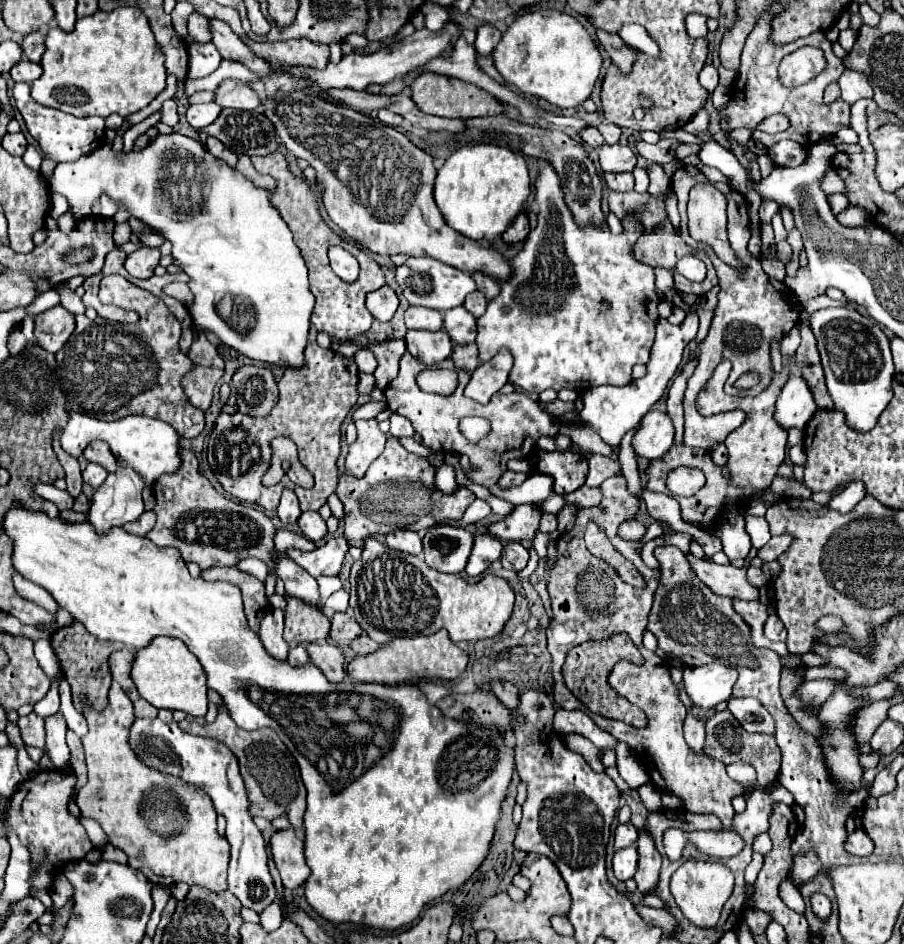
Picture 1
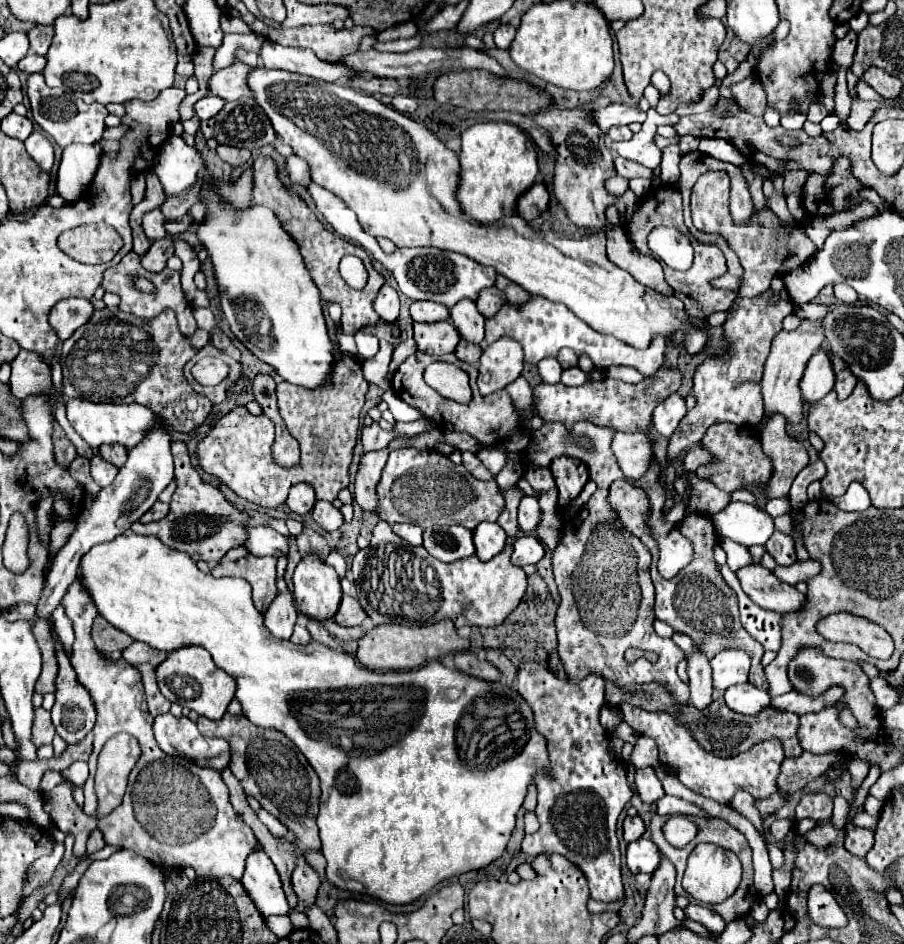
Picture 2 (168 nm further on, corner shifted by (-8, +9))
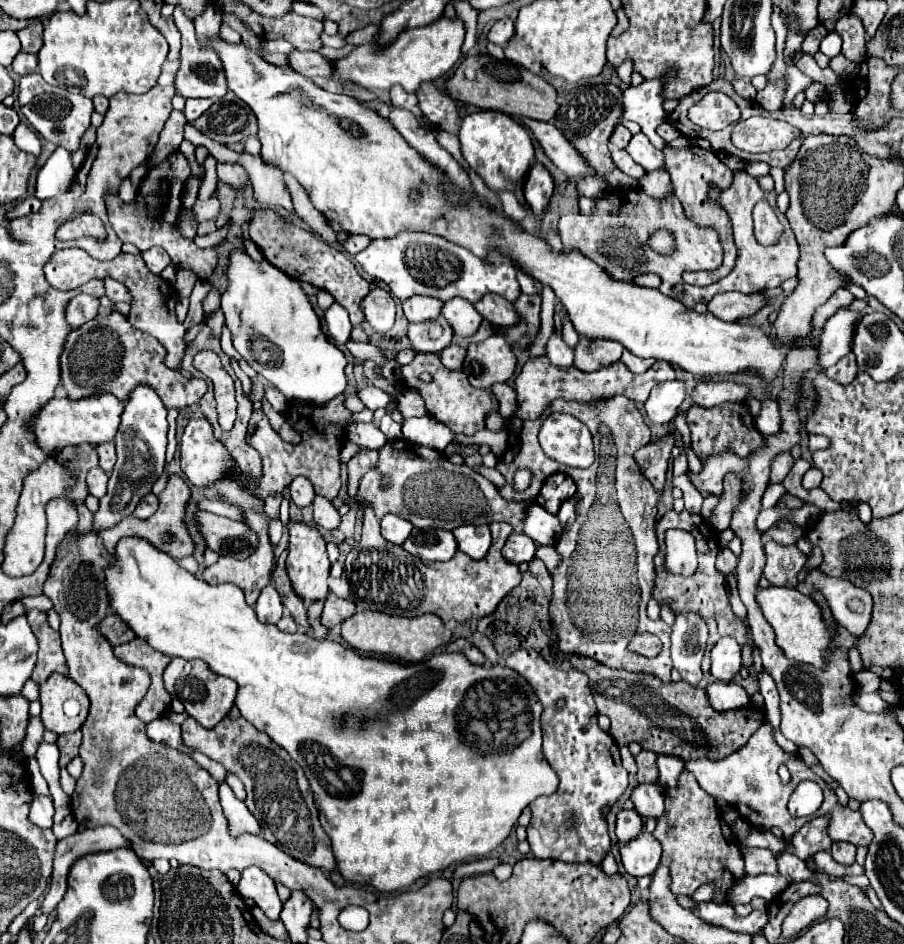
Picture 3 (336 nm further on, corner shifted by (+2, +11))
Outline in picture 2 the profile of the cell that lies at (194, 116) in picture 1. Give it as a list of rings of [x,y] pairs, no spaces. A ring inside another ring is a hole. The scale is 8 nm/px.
[[[208,95],[208,97],[200,99],[200,101],[194,105],[194,111],[196,111],[196,117],[198,117],[200,121],[204,121],[204,119],[214,117],[222,107],[224,107],[224,99],[220,99],[220,97],[216,97],[216,95]]]

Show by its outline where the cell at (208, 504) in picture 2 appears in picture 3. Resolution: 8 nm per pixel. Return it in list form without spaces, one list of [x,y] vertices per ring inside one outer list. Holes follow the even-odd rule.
[[[172,475],[166,483],[166,489],[162,491],[162,499],[160,499],[160,507],[158,511],[148,517],[148,519],[136,519],[134,515],[122,519],[120,523],[116,523],[114,527],[108,527],[108,529],[102,529],[100,531],[100,537],[104,541],[104,547],[106,551],[112,555],[114,549],[116,549],[116,543],[122,539],[122,537],[140,537],[140,539],[146,539],[148,543],[152,543],[158,551],[164,551],[166,555],[170,555],[172,559],[182,559],[182,557],[188,557],[192,555],[194,551],[194,543],[184,527],[184,509],[186,509],[186,503],[190,499],[190,487],[186,485],[186,481],[178,475]]]

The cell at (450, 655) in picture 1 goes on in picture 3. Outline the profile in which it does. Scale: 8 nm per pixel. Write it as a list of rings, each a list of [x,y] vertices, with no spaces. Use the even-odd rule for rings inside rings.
[[[358,611],[342,623],[342,637],[350,647],[362,653],[388,655],[404,663],[418,663],[432,655],[436,649],[444,647],[450,641],[452,631],[448,631],[442,619],[438,619],[438,615],[434,613],[408,619],[408,617],[386,617],[378,611]]]

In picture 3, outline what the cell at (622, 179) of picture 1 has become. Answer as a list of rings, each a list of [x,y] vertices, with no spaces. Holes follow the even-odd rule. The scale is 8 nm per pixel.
[[[612,149],[612,161],[616,163],[616,167],[620,169],[620,171],[624,171],[626,175],[630,175],[630,177],[634,177],[634,179],[640,179],[646,171],[644,171],[644,167],[642,165],[638,165],[626,151],[622,151],[622,149]]]

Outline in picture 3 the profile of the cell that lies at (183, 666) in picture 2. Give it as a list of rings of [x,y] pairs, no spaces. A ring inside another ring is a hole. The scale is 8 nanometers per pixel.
[[[174,657],[170,661],[170,665],[166,667],[164,671],[164,685],[166,685],[166,691],[180,699],[188,711],[190,717],[194,717],[202,727],[214,727],[220,719],[224,719],[228,715],[228,711],[234,707],[234,699],[236,699],[236,689],[238,685],[228,679],[228,677],[222,677],[222,675],[216,675],[212,673],[212,679],[210,679],[210,667],[206,663],[202,663],[200,659],[194,659],[194,661],[186,661],[186,659],[180,659],[180,657]]]

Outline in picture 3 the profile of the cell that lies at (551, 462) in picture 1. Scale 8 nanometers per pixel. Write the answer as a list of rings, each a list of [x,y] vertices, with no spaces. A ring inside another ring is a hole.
[[[554,473],[554,475],[550,475],[546,479],[540,495],[536,497],[536,503],[542,505],[548,513],[556,515],[558,509],[560,509],[560,505],[566,499],[570,499],[574,493],[576,493],[574,481],[568,475],[564,475],[564,473]]]

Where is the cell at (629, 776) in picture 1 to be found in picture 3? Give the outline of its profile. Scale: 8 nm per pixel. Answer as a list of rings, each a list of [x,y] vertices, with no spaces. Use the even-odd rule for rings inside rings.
[[[638,785],[632,791],[634,809],[644,817],[660,819],[664,815],[664,791],[660,785]]]

